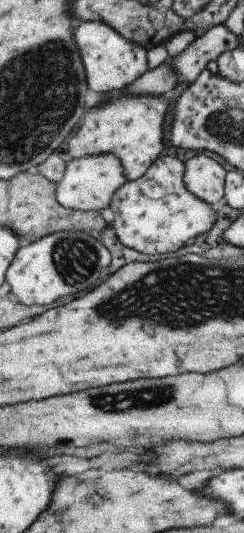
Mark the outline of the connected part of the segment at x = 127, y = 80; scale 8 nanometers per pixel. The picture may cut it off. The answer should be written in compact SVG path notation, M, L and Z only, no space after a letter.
M99 21L79 24L73 30L73 38L81 52L88 89L99 94L121 91L150 67L145 47L125 40L116 30Z

